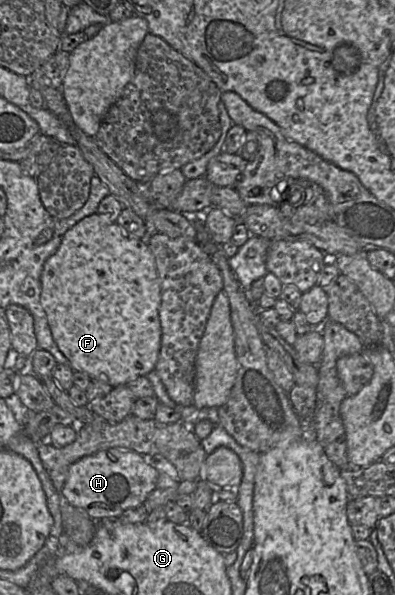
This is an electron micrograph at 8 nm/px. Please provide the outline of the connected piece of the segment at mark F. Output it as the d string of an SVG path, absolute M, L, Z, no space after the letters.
M98 213L92 214L83 218L65 233L57 251L46 260L40 281L42 288L41 304L46 313L52 337L60 351L70 361L74 371L85 372L91 379L102 380L112 386L112 388L115 388L126 386L138 377L145 376L154 370L161 345L161 325L159 319L161 283L154 256L146 239L131 237L116 222L111 222Z

